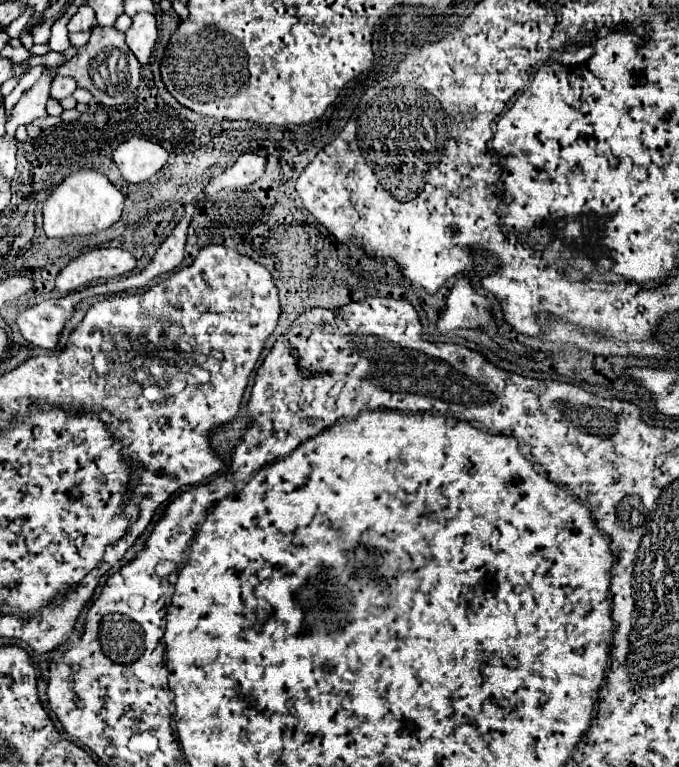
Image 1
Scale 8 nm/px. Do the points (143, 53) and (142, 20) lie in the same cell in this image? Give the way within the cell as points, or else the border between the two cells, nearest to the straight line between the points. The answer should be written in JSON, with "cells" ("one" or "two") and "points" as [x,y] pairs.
{"cells":"one","points":[[137,26]]}

